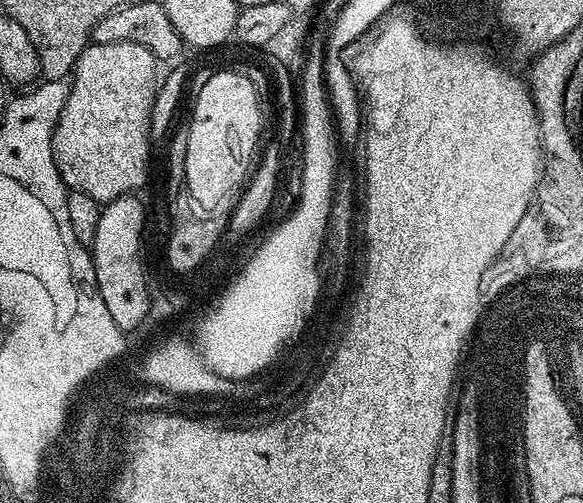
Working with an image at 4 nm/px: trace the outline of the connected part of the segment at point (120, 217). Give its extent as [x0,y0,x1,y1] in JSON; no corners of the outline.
[92,195,150,333]

